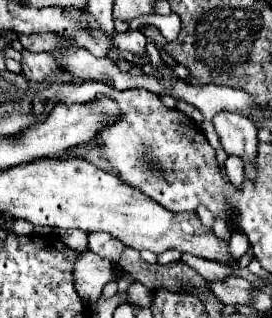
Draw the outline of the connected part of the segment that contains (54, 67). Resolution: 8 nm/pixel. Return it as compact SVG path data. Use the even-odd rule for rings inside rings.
M29 49L21 51L23 59L21 59L21 67L23 67L23 75L31 81L47 81L51 79L51 75L61 71L61 65L53 59L53 55L47 53L33 53Z

